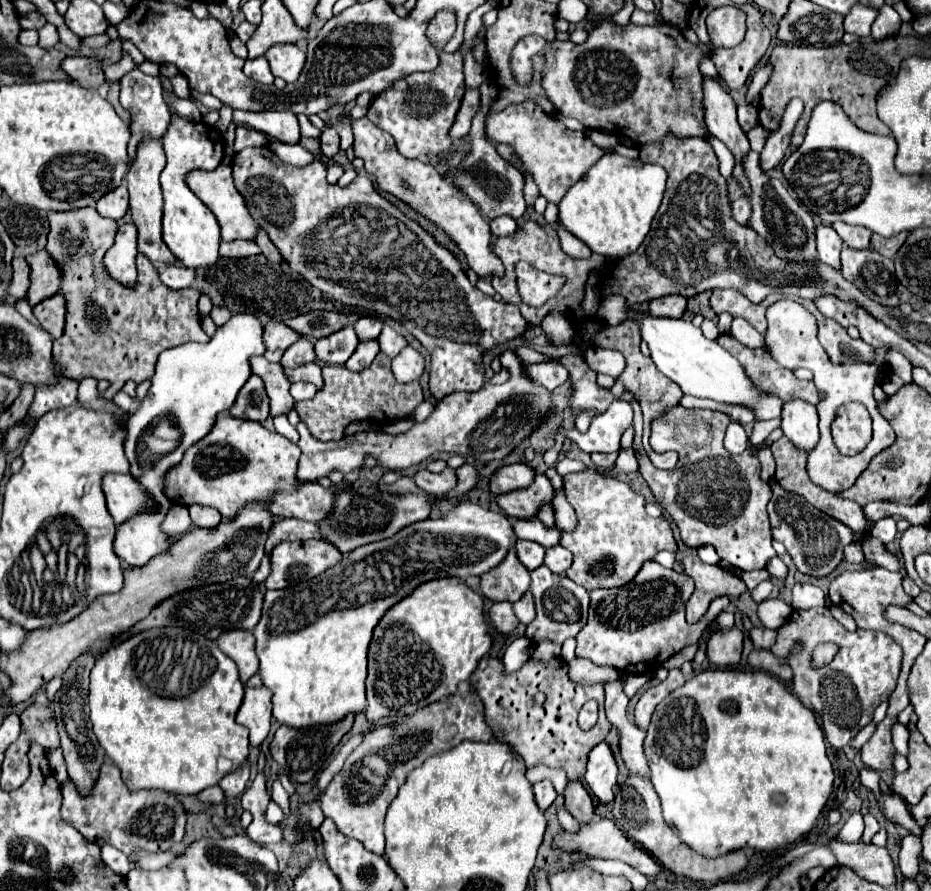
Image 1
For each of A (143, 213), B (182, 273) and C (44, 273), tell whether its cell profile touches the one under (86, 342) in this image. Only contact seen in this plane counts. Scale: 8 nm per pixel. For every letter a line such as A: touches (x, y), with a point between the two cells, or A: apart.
A: touches (147, 257)
B: touches (166, 283)
C: touches (56, 266)

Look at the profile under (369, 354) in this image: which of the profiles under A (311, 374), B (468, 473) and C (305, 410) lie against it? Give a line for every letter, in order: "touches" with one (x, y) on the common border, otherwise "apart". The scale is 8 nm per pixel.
A: apart
B: apart
C: touches (364, 369)

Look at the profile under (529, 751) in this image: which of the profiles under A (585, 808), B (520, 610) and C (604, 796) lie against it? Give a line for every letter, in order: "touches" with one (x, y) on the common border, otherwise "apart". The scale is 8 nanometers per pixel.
A: touches (575, 779)
B: apart
C: touches (587, 758)

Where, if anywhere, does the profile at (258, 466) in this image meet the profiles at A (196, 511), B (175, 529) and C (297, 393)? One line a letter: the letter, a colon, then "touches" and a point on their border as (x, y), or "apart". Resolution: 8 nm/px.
A: touches (210, 506)
B: touches (180, 505)
C: apart

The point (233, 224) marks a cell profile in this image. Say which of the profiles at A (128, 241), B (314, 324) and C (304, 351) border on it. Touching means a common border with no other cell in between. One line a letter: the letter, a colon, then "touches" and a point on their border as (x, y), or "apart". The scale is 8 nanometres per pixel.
A: apart
B: apart
C: apart

